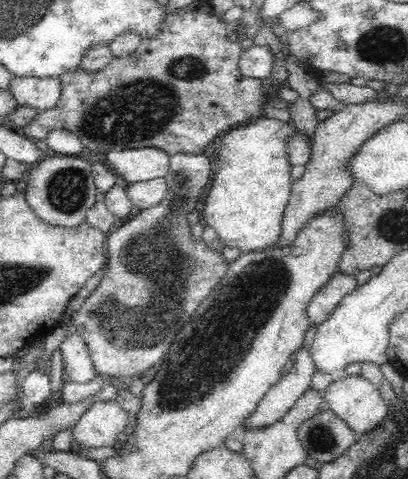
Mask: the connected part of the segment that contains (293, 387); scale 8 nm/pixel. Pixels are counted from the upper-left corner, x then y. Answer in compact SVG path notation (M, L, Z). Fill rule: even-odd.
M302 347L294 355L288 371L273 385L258 403L256 409L245 421L247 430L264 428L268 424L279 421L288 413L294 401L310 387L310 379L314 371L310 350Z

